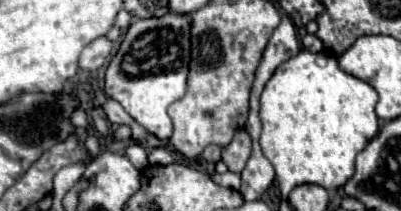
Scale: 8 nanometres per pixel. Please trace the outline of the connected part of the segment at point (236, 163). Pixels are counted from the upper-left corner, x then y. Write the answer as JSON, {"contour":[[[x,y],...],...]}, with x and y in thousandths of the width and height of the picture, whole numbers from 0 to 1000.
{"contour":[[[596,611],[581,649],[581,668],[556,706],[556,773],[581,820],[601,820],[616,754],[626,735],[626,649],[611,611]]]}

